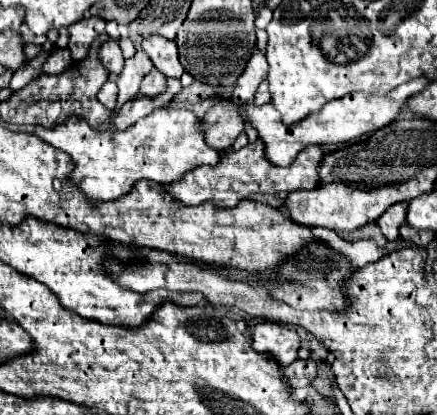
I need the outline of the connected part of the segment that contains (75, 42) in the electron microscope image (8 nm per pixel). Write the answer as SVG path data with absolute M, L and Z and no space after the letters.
M85 17L69 27L69 49L75 61L85 57L89 51L89 45L93 43L93 37L101 35L105 31L105 21L101 17Z

